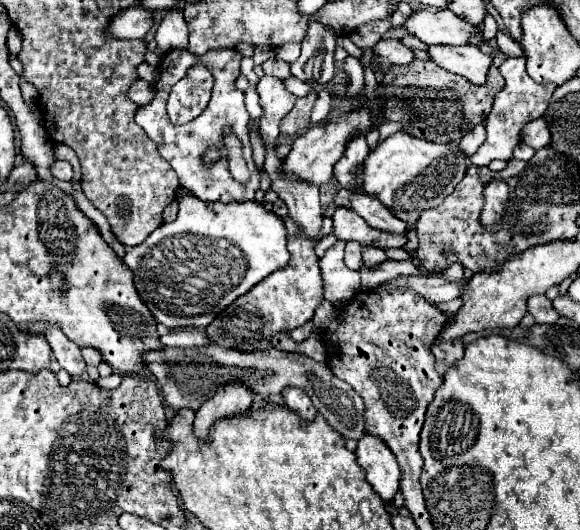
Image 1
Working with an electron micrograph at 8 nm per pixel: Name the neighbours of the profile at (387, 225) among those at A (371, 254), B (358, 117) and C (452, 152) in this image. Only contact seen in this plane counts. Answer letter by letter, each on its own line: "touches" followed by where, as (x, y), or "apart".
A: apart
B: apart
C: touches (387, 207)

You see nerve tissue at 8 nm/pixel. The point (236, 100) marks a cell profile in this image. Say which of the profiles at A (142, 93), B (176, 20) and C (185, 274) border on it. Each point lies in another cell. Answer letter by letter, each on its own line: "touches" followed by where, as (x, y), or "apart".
A: touches (153, 98)
B: touches (176, 49)
C: touches (220, 201)

